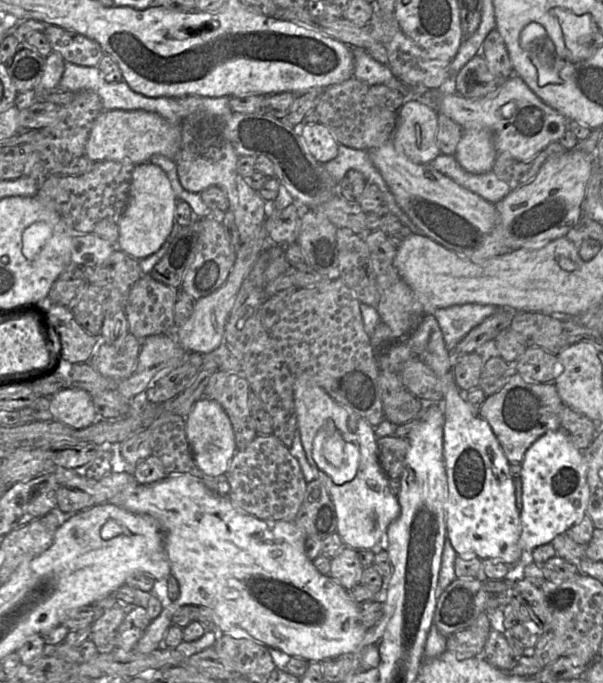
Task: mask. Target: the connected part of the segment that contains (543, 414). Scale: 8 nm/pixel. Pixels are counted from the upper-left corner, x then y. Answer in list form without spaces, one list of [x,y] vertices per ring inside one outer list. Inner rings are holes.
[[[514,372],[500,390],[486,397],[479,415],[490,425],[508,461],[521,463],[527,449],[539,437],[548,431],[562,430],[561,411],[564,405],[554,382],[533,382]]]

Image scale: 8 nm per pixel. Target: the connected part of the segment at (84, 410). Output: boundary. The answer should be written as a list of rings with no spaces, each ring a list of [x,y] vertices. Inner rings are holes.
[[[64,388],[49,397],[54,421],[74,429],[84,429],[99,418],[89,392],[81,388]]]

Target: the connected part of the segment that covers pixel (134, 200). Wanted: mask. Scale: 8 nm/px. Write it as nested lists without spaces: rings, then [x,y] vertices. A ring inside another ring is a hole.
[[[150,162],[136,165],[128,201],[119,220],[117,248],[137,260],[158,251],[171,232],[177,200],[166,173],[160,167]]]

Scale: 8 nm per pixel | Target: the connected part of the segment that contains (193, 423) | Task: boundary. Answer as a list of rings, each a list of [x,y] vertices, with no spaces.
[[[202,397],[195,402],[185,421],[187,440],[197,467],[209,477],[225,475],[237,447],[231,421],[223,407],[215,400]]]

